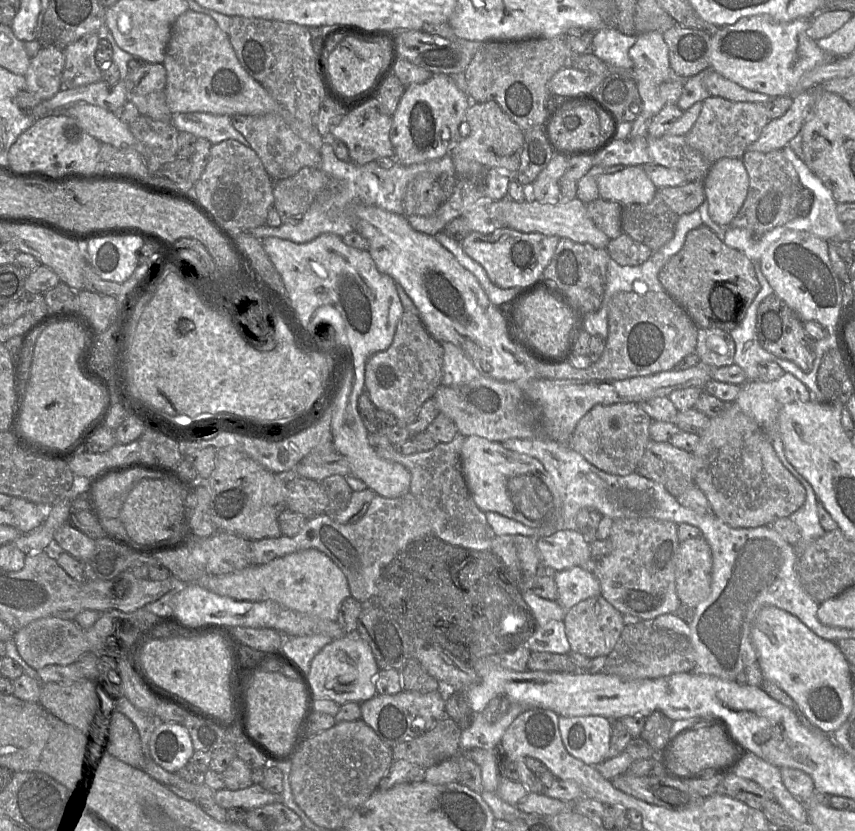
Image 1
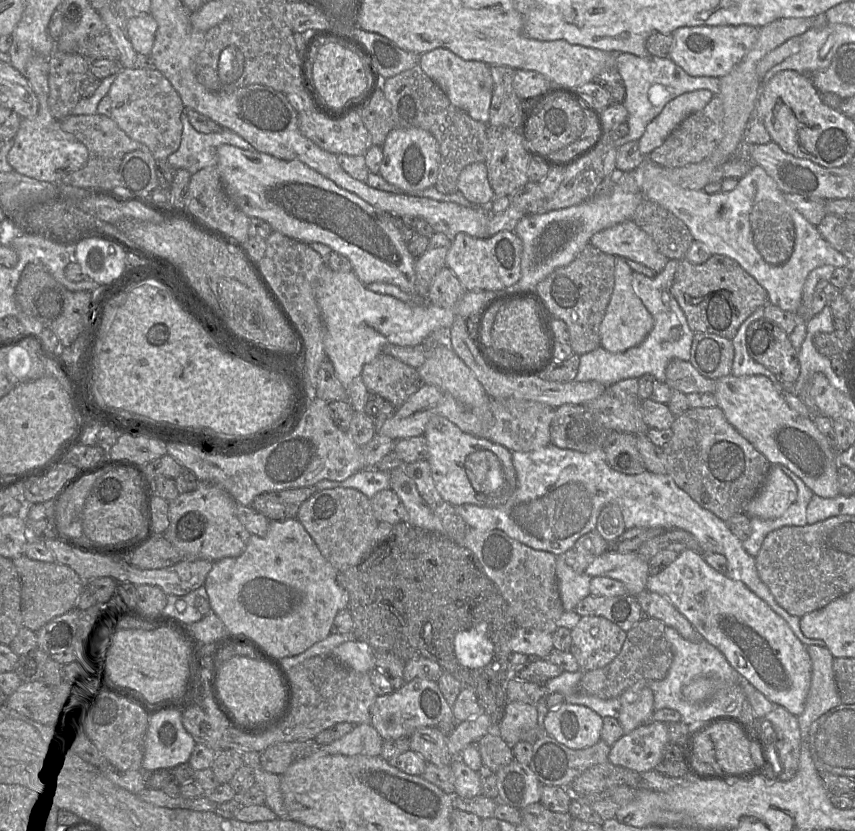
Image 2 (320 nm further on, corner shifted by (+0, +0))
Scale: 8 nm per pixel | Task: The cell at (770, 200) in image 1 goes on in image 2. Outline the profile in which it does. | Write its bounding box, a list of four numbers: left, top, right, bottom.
[749,200,795,266]

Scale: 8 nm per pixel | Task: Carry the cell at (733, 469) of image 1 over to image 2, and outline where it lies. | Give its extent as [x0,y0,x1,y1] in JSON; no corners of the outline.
[663,406,771,521]

